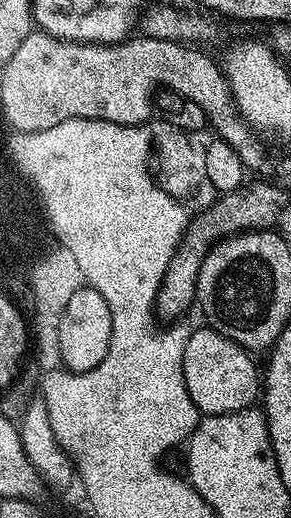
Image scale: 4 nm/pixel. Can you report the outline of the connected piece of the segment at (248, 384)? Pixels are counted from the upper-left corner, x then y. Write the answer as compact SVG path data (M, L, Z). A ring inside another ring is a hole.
M203 327L197 332L196 329L189 331L186 350L182 354L182 374L194 406L205 416L251 409L262 392L262 372L252 361L253 353L215 328Z

